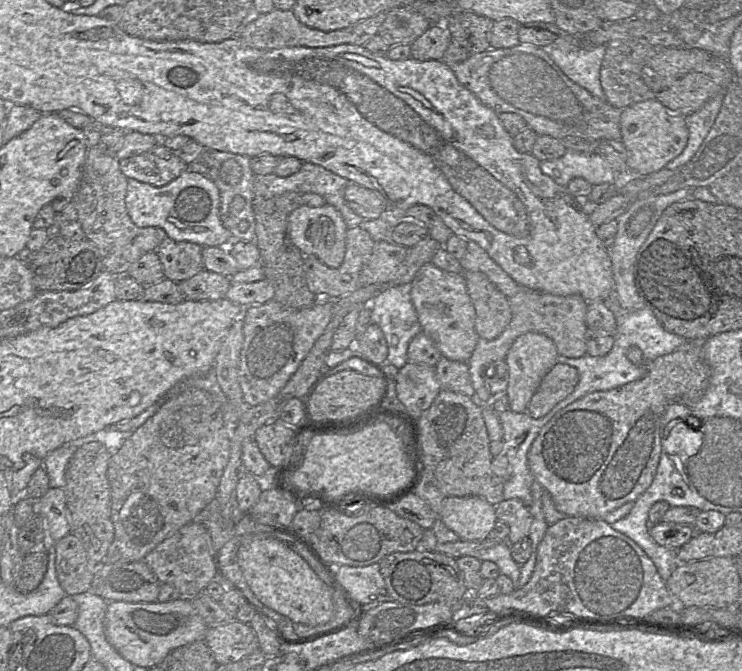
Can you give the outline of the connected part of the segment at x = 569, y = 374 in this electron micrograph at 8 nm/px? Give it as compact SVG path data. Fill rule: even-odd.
M556 363L532 396L526 412L535 419L545 416L558 402L572 393L579 382L578 370Z

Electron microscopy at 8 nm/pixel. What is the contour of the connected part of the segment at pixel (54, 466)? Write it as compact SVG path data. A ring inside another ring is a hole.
M99 431L82 438L64 443L62 446L51 451L44 459L41 466L47 472L49 487L64 488L65 470L73 453L83 444L95 441L95 436Z

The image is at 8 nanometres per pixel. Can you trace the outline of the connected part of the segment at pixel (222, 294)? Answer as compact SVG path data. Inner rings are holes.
M204 269L193 277L178 283L185 299L191 301L219 300L226 297L230 277Z

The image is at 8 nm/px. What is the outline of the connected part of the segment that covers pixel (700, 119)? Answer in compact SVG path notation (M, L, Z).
M720 92L709 99L698 111L685 117L689 136L684 150L665 166L668 170L674 170L686 164L695 155L720 111L725 92Z

